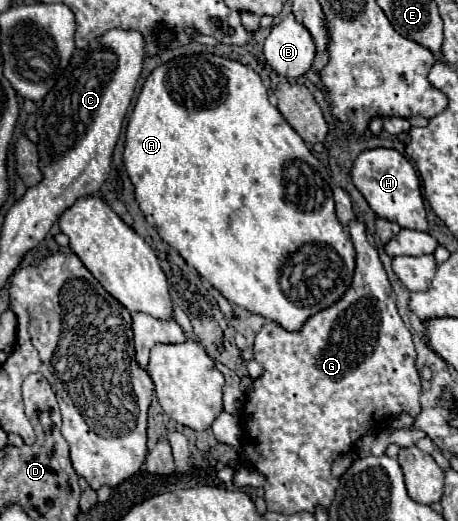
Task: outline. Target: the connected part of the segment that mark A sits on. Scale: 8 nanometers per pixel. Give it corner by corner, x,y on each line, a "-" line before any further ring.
187,54
187,56
179,56
179,58
173,58
157,66
145,78
141,94
137,96
137,102
133,106
133,114
129,116
125,136
127,136
125,154
123,154
125,168
135,186
135,198
147,222
159,232
159,236
171,248
175,248
183,256
183,260
189,266
193,266
199,272
203,280
215,286
229,302
249,312
271,318
279,322
285,330
299,330
299,326
303,326
303,322
311,314
315,314
315,310
323,310
331,306
331,302
337,302
343,296
343,286
347,290
353,278
355,250
353,250
349,234
335,218
335,206
333,206
327,168
311,154
307,144
285,122
281,112
273,104
269,104
267,88
263,86
259,74
253,68
237,60
221,58
215,54

